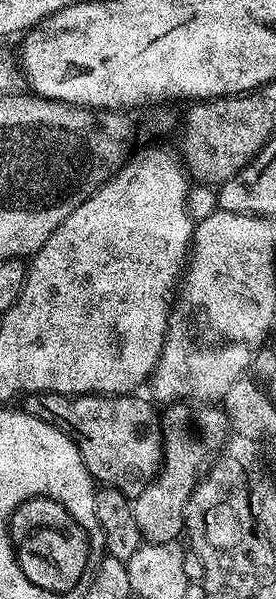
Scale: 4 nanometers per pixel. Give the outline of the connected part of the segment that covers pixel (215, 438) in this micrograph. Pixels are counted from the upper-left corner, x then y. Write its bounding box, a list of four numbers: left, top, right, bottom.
[133,402,233,544]

